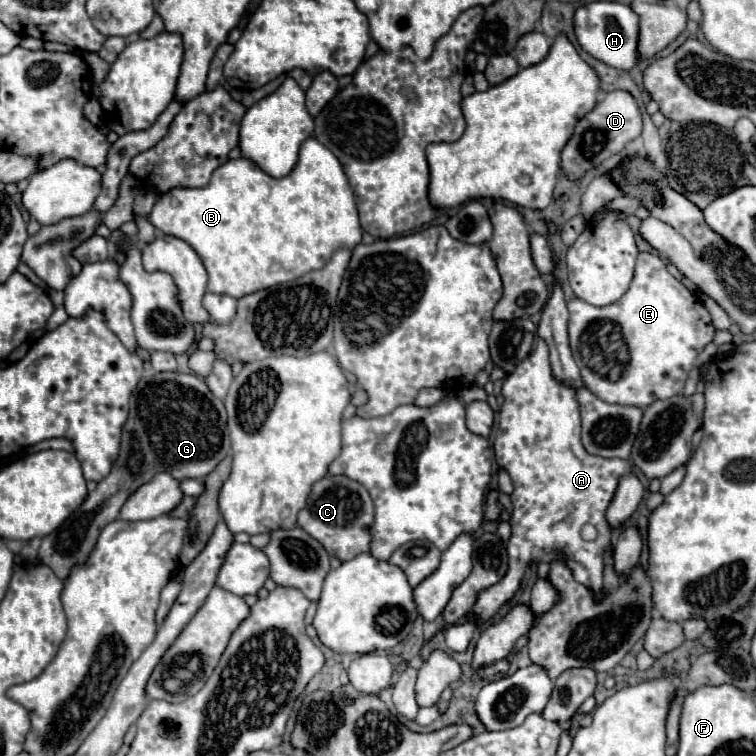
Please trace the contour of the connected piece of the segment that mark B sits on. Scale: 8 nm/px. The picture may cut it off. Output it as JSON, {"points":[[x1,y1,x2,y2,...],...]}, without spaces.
{"points":[[313,137,303,141,297,165,283,179,273,179,251,159,239,157,217,167,211,175,209,187,173,187,173,191,163,193,147,219,161,233,175,235,195,249,209,273,211,293,225,293,235,299,321,269,335,251,353,249,361,243,363,233,353,191,341,163,323,143]]}

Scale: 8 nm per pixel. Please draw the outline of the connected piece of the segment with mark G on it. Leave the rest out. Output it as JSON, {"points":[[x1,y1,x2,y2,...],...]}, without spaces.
{"points":[[157,373,139,381,131,395,131,411,123,429,117,467,99,481,97,489,87,495,85,503,57,531,43,537,39,545,39,561,55,571,59,579,67,579,71,569,83,565,99,537,99,531,119,517,127,497,151,481,155,471,167,471,175,479,205,479,229,451,227,413,223,401,217,399,207,383,197,375]]}

